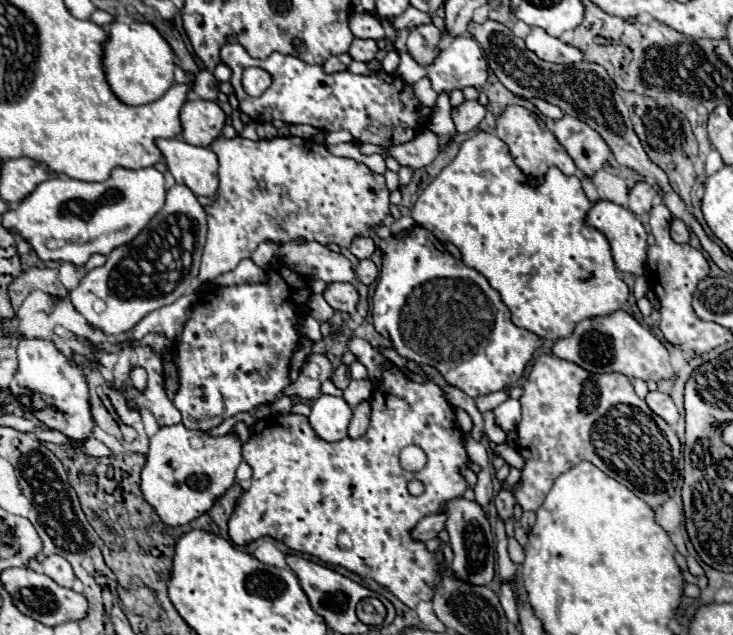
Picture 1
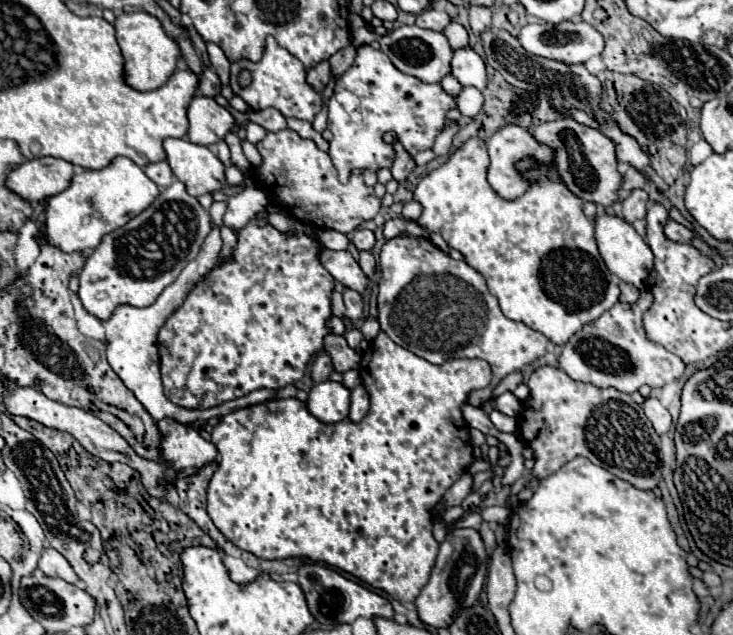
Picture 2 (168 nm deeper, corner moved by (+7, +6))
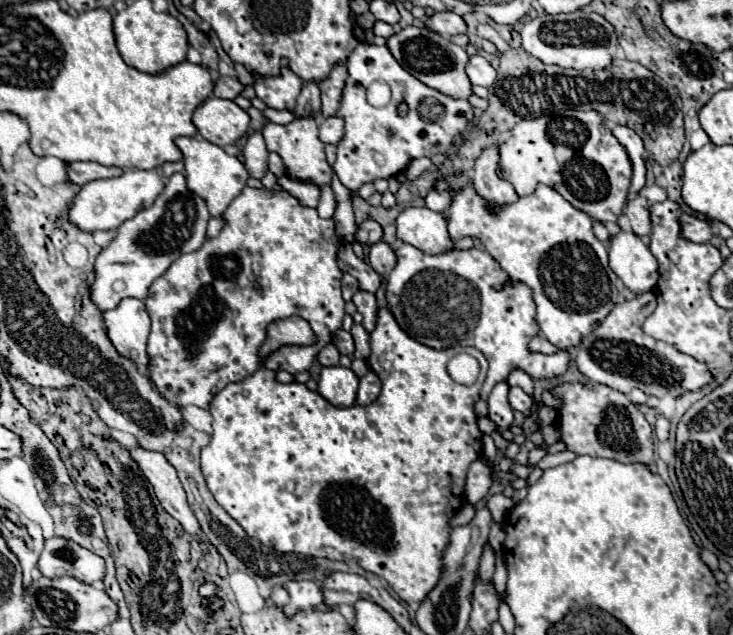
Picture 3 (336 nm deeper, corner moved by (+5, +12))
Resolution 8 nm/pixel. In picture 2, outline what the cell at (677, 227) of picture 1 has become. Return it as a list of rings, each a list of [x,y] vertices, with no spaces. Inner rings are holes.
[[[668,220],[668,224],[664,226],[664,232],[674,242],[690,242],[694,238],[694,232],[690,228],[686,228],[674,220]]]

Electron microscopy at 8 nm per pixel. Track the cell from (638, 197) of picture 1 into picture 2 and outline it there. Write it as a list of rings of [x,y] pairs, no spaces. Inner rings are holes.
[[[634,190],[624,202],[622,202],[622,212],[624,212],[624,220],[626,222],[634,222],[634,220],[644,220],[646,216],[646,202],[648,202],[648,194],[644,190]]]

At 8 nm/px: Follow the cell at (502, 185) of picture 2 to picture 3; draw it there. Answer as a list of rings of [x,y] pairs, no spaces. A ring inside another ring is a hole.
[[[492,144],[482,150],[482,154],[476,160],[476,172],[472,174],[474,188],[484,196],[490,206],[500,206],[500,204],[510,204],[516,202],[516,190],[508,180],[502,180],[498,176],[498,166],[500,166],[500,146]]]

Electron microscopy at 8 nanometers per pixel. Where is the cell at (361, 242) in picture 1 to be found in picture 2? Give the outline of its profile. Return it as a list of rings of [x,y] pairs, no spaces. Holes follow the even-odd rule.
[[[354,230],[352,244],[354,244],[358,250],[372,250],[372,246],[376,244],[374,232],[372,232],[372,230]]]

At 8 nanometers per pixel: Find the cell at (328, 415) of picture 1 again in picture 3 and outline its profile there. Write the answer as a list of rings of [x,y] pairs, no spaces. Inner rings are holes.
[[[342,366],[322,368],[318,380],[318,392],[330,404],[340,408],[352,406],[356,400],[356,390],[358,390],[358,376],[350,368]]]

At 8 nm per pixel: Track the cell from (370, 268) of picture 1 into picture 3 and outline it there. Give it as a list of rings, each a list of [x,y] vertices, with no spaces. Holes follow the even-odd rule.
[[[376,242],[376,244],[370,246],[368,262],[382,278],[386,278],[388,272],[392,272],[392,268],[396,264],[396,258],[394,258],[394,252],[390,250],[390,246],[386,242]]]

